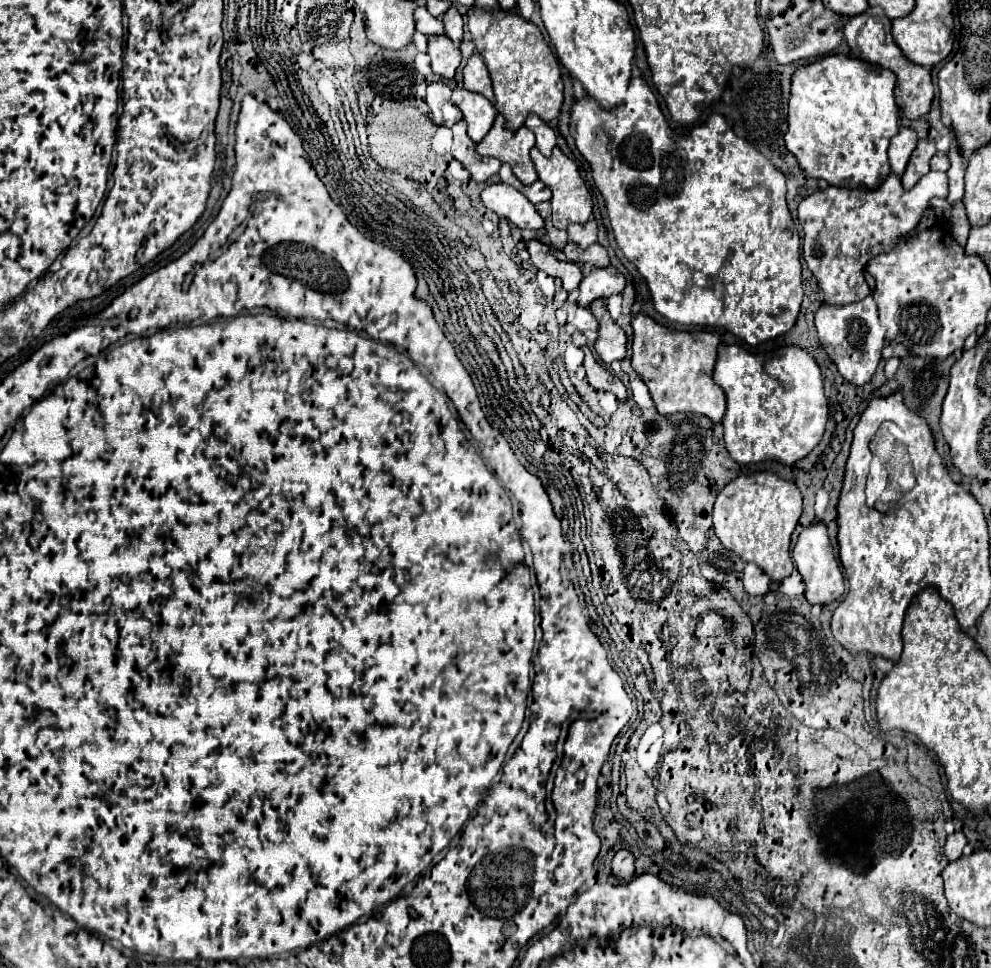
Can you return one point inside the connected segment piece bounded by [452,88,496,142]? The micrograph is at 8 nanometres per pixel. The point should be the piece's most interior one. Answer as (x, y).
(478, 112)

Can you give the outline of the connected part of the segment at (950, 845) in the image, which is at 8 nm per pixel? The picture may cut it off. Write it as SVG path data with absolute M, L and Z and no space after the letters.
M954 832L952 836L948 836L946 846L944 846L944 854L950 862L954 862L956 858L962 856L962 848L966 846L966 836L962 832Z

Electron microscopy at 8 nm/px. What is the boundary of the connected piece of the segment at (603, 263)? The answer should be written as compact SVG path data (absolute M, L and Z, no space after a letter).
M568 242L562 252L566 254L568 260L576 264L592 264L596 268L606 268L610 264L606 248L600 244L592 244L590 248L578 248L574 242Z

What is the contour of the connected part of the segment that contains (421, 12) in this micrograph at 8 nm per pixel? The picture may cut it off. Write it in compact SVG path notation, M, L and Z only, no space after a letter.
M424 6L416 8L414 12L414 20L416 20L416 30L426 34L426 36L436 36L436 34L444 34L444 24L440 18L434 18Z

